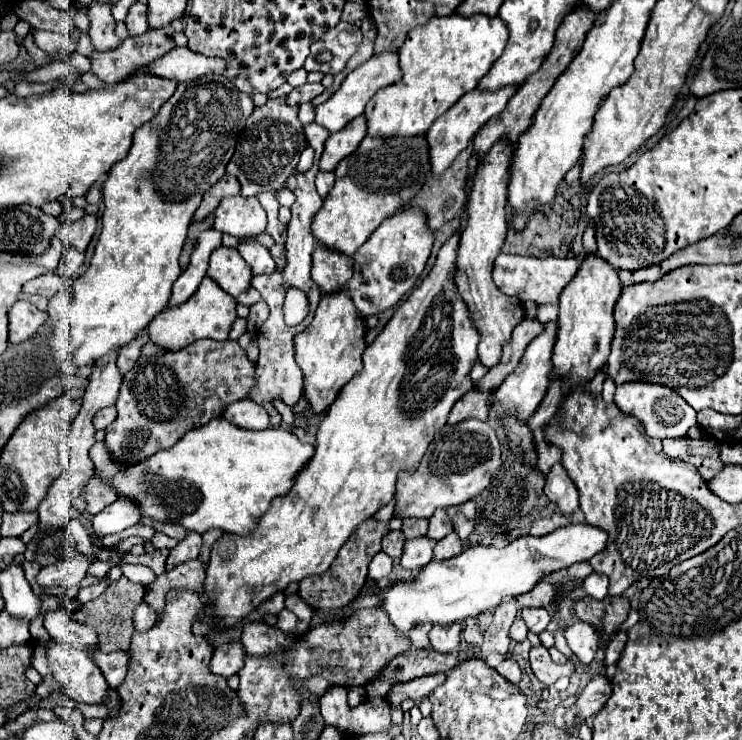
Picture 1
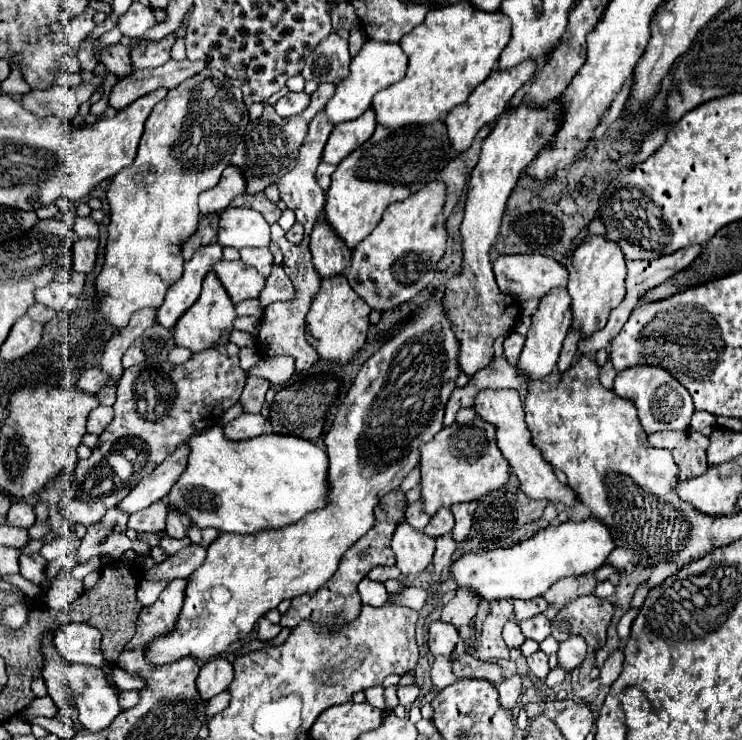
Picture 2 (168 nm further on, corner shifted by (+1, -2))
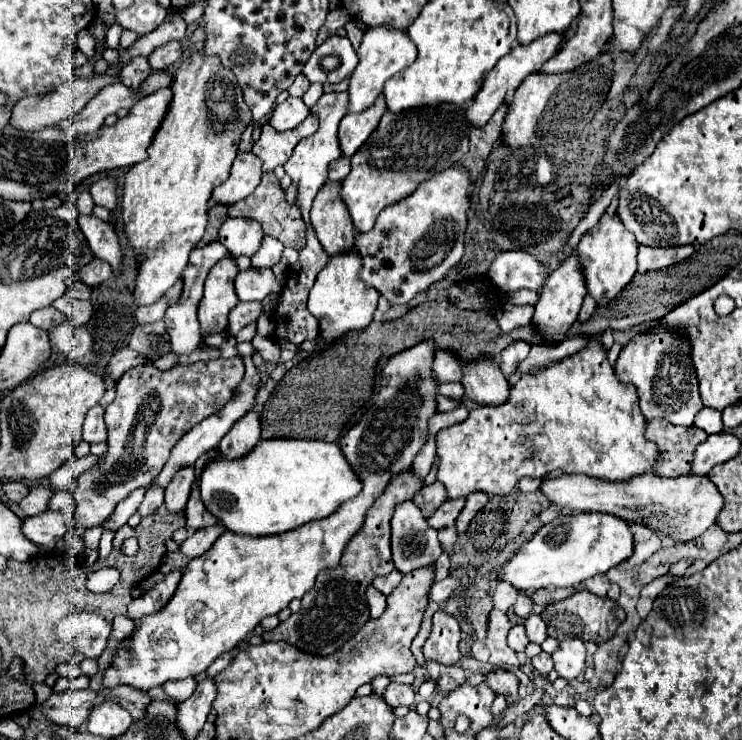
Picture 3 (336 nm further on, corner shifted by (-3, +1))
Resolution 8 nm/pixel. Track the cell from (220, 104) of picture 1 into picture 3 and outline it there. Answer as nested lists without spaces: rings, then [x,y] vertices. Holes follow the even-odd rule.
[[[192,54],[188,60],[184,60],[178,72],[174,74],[172,92],[174,96],[170,100],[168,112],[152,144],[148,146],[148,158],[144,162],[134,164],[126,172],[126,180],[122,188],[124,234],[136,258],[136,288],[132,292],[136,306],[146,306],[146,304],[156,302],[182,276],[182,270],[188,264],[188,256],[192,248],[204,234],[208,198],[216,186],[228,180],[232,162],[238,154],[240,136],[252,118],[250,108],[246,106],[242,98],[242,90],[234,74],[228,68],[224,68],[216,56]]]

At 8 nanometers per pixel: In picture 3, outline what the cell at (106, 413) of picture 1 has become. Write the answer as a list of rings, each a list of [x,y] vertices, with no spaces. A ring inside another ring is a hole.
[[[94,406],[86,412],[84,420],[84,436],[86,442],[106,442],[106,426],[104,426],[104,408]]]

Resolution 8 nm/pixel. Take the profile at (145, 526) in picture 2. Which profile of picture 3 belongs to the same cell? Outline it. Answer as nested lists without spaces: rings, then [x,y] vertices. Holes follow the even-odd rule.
[[[152,486],[146,490],[146,496],[138,508],[138,514],[144,518],[144,516],[156,512],[156,508],[160,508],[162,504],[164,504],[164,490],[158,486]]]

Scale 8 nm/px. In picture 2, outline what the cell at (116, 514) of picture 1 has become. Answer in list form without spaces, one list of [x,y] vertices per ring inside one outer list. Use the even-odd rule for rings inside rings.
[[[180,443],[176,447],[176,451],[164,459],[164,463],[160,463],[160,467],[156,467],[156,471],[152,471],[148,477],[144,477],[132,491],[130,495],[124,499],[124,503],[118,503],[118,507],[124,513],[136,513],[138,509],[144,509],[148,505],[152,505],[154,501],[160,501],[168,495],[170,487],[180,479],[180,475],[186,469],[188,463],[188,443]]]

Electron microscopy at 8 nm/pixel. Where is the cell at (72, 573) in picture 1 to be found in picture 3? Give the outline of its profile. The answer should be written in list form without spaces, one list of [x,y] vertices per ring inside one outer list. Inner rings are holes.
[[[140,488],[140,490],[134,490],[126,500],[122,500],[116,508],[114,508],[114,512],[112,512],[112,516],[102,524],[102,530],[104,532],[116,532],[118,528],[122,528],[126,522],[128,522],[128,518],[138,510],[138,506],[140,506],[140,502],[142,502],[142,498],[144,498],[144,488]]]

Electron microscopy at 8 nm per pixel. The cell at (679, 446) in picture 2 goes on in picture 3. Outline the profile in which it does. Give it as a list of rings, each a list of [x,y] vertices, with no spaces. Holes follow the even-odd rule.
[[[650,420],[646,438],[656,442],[662,452],[662,464],[656,466],[660,476],[688,476],[692,472],[692,456],[708,434],[696,426],[672,426],[666,420]]]

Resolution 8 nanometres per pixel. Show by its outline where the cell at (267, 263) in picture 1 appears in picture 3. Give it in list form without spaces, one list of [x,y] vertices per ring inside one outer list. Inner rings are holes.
[[[264,236],[262,246],[258,248],[258,252],[252,256],[252,264],[256,268],[272,268],[274,264],[280,262],[282,256],[282,242],[272,238],[272,236]]]

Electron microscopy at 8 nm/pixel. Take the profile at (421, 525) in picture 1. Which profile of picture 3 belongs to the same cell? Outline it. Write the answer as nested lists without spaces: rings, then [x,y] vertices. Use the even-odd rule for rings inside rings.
[[[434,482],[430,486],[424,486],[416,498],[414,498],[414,504],[424,512],[424,518],[430,518],[438,508],[440,504],[446,500],[446,490],[440,482]]]

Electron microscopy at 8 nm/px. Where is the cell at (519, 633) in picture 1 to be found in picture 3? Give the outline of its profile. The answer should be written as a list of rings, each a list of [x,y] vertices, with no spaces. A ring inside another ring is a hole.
[[[514,624],[510,634],[508,634],[508,646],[514,650],[514,652],[524,652],[526,644],[528,644],[528,636],[526,636],[526,630],[522,624]]]

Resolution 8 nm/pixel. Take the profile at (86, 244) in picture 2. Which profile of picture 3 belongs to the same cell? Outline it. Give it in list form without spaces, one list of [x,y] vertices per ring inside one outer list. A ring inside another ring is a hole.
[[[92,258],[86,266],[80,268],[80,280],[88,286],[98,286],[102,284],[104,280],[108,280],[112,276],[112,268],[106,260],[100,260],[100,258]]]

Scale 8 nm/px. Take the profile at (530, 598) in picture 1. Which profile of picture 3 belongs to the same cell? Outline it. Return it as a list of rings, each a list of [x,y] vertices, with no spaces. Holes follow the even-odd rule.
[[[520,592],[520,594],[518,594],[518,600],[516,600],[516,604],[514,604],[514,612],[516,612],[516,616],[520,616],[520,618],[528,618],[530,612],[532,612],[532,608],[534,608],[532,598]]]

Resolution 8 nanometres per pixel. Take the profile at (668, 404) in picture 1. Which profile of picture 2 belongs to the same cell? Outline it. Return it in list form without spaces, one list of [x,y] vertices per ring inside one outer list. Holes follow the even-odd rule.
[[[632,365],[620,371],[614,379],[614,391],[620,397],[628,397],[634,401],[638,409],[638,419],[646,433],[656,433],[664,429],[684,429],[690,425],[690,417],[694,413],[692,397],[678,379],[674,379],[666,369],[658,365]]]

